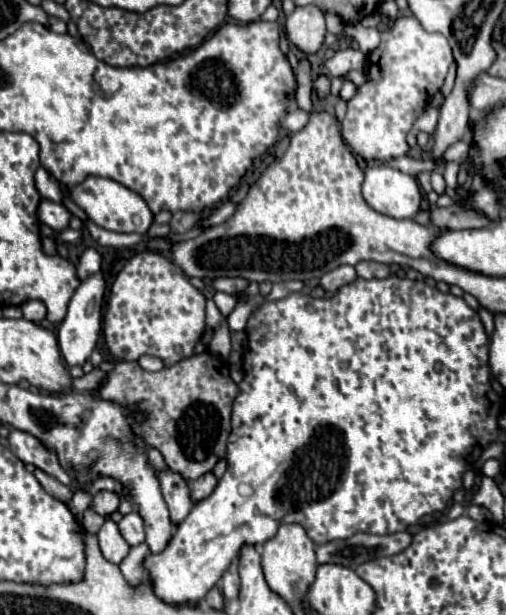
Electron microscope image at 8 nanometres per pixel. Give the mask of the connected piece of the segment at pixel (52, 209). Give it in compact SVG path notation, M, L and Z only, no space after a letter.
M41 199L37 215L41 224L48 225L56 231L66 229L71 218L71 213L61 203L47 199Z

